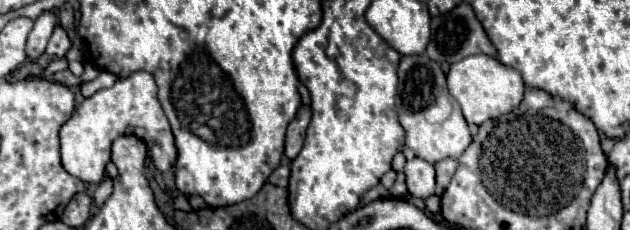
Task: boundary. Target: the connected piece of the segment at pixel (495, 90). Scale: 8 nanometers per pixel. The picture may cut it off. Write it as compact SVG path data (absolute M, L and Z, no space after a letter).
M467 56L455 64L451 64L447 74L447 86L451 96L459 102L463 116L469 124L483 124L485 120L495 120L513 108L519 106L523 100L525 84L517 70L499 64L499 60L491 56Z

